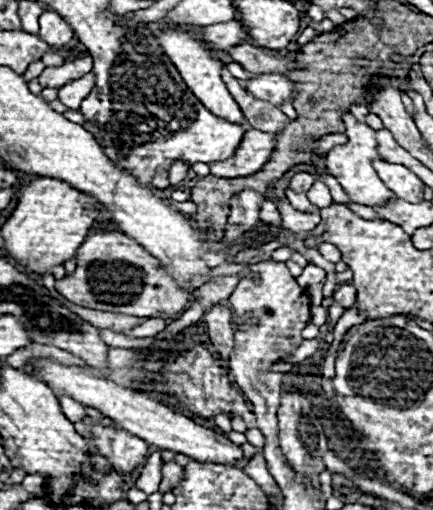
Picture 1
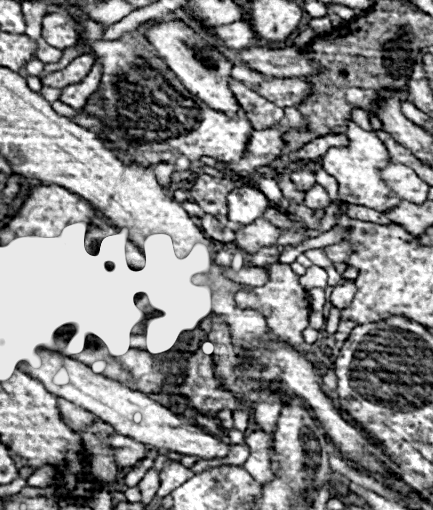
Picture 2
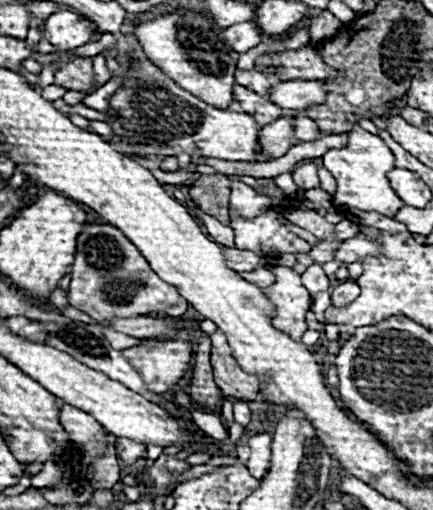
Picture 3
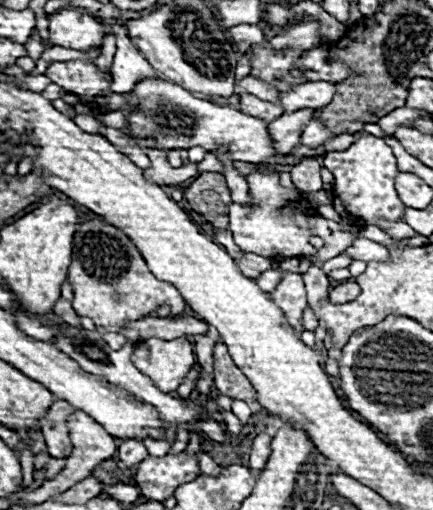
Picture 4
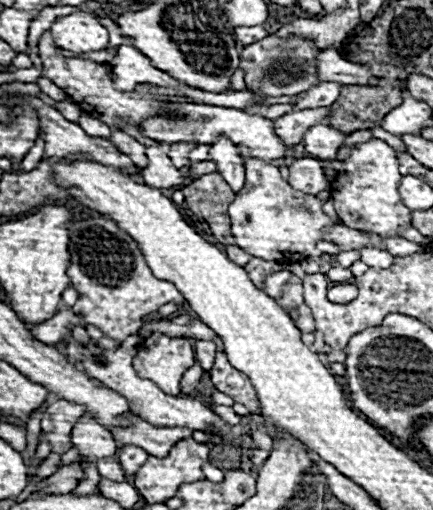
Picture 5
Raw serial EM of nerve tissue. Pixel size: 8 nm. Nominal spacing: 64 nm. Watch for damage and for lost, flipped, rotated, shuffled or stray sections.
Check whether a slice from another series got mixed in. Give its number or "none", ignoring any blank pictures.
none

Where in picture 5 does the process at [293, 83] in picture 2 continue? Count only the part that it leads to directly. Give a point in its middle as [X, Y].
[322, 96]

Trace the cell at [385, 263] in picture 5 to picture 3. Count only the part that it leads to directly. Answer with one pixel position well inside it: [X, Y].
[349, 252]

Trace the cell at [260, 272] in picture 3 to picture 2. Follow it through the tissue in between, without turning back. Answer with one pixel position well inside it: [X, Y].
[253, 276]

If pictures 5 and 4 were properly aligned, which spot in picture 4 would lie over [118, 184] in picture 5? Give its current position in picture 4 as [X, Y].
[118, 184]

